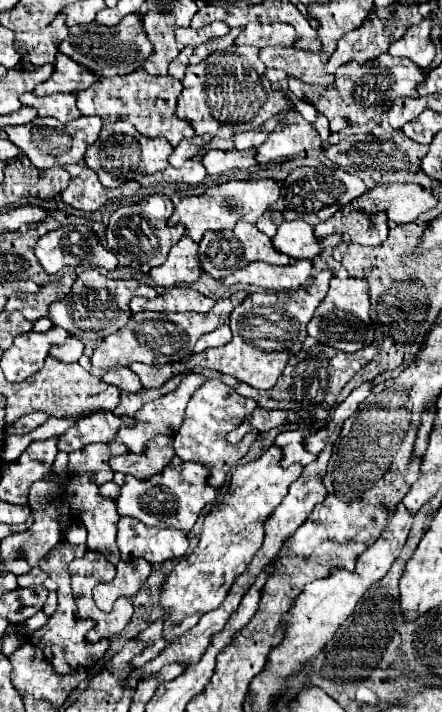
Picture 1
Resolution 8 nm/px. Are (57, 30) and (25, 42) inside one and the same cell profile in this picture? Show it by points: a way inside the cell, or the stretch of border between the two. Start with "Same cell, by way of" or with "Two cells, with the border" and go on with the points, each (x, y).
Same cell, by way of (41, 36)

